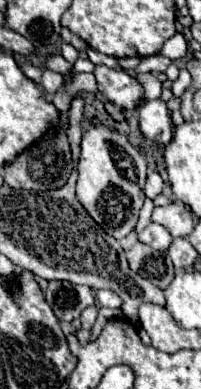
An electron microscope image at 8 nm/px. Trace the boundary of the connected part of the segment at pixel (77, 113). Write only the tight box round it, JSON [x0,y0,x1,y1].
[68,95,84,161]

